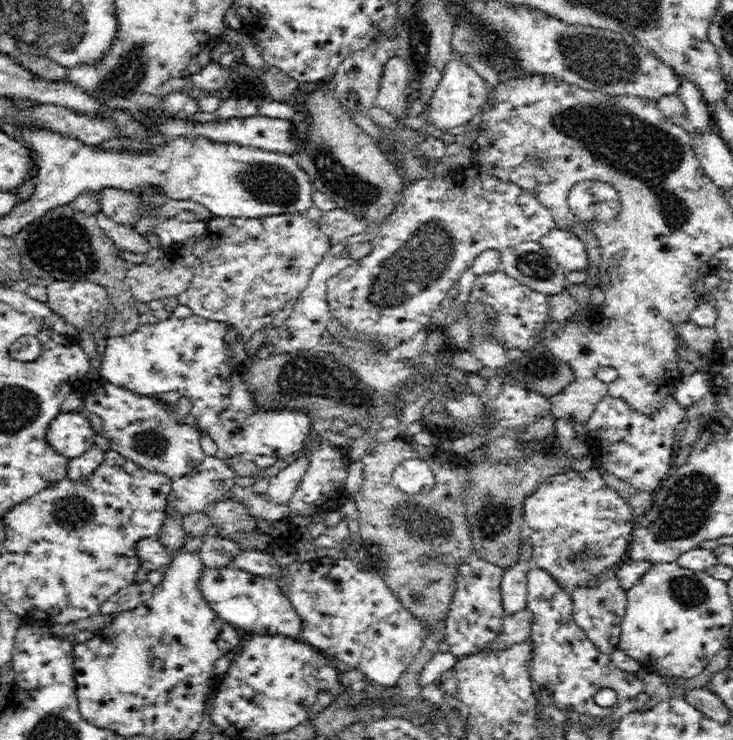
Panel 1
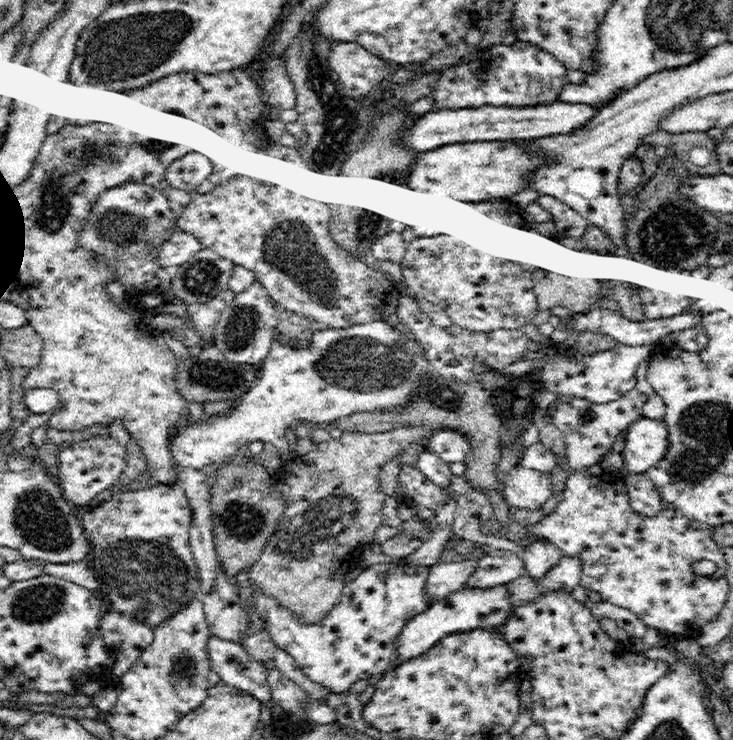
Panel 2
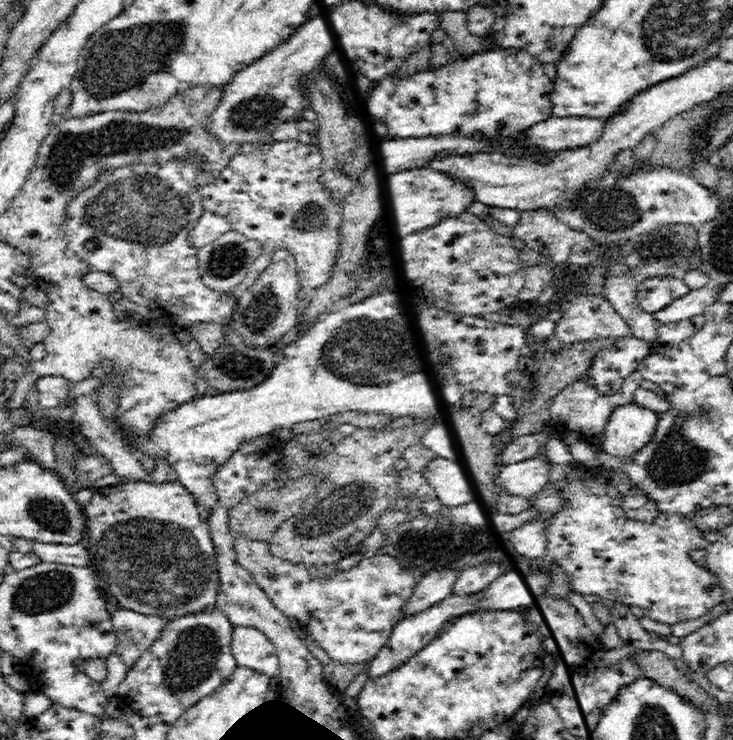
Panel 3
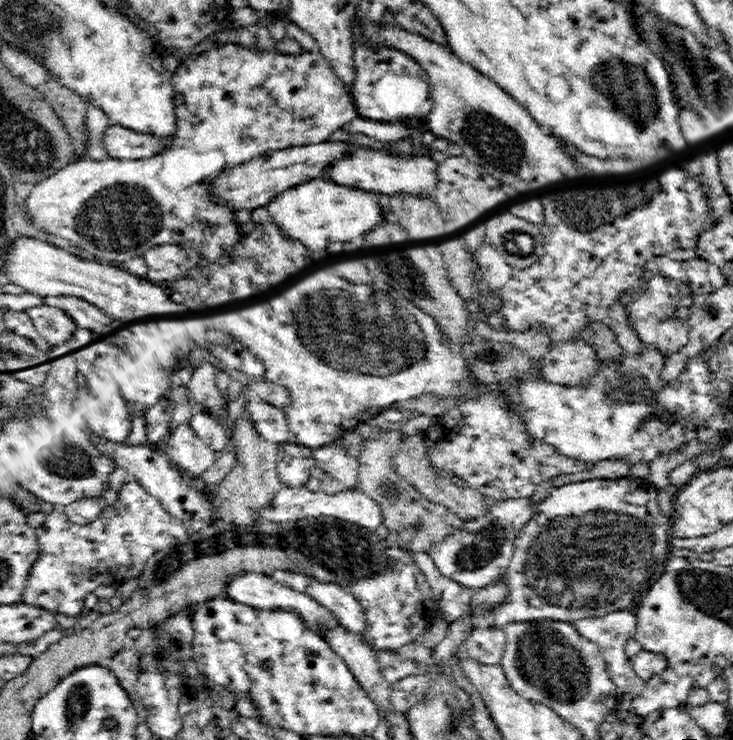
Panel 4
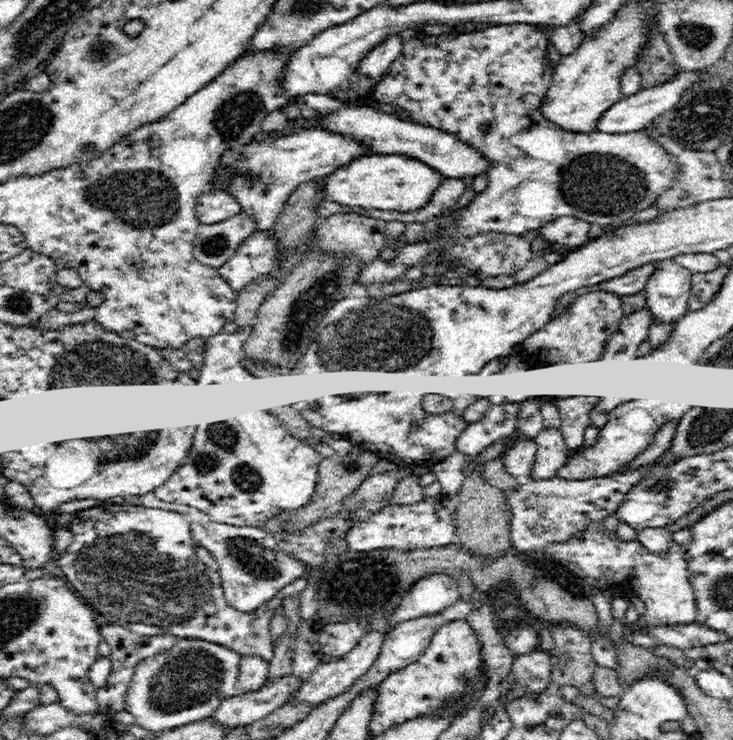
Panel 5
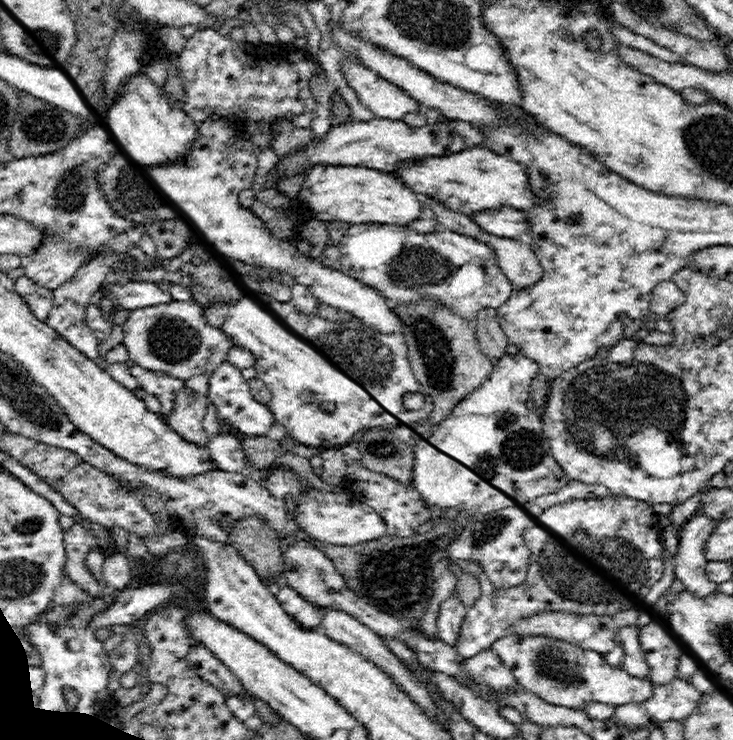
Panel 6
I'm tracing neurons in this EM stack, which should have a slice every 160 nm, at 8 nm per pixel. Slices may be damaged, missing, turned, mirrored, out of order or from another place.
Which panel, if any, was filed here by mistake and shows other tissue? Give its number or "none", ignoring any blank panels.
none

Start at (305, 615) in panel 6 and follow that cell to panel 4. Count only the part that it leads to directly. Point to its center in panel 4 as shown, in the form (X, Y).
(295, 682)

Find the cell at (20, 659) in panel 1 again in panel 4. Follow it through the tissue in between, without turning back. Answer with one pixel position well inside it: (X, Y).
(69, 728)

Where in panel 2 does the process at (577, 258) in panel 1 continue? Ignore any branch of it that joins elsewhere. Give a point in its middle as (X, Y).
(177, 249)

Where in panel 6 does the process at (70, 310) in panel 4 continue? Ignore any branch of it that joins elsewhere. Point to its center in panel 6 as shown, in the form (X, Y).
(129, 297)

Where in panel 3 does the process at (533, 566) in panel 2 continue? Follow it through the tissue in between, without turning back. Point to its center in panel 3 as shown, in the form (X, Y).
(528, 542)

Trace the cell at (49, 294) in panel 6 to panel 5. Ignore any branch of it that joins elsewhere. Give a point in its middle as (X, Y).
(705, 286)

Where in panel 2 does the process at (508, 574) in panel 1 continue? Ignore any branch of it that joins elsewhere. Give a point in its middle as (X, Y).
(372, 367)

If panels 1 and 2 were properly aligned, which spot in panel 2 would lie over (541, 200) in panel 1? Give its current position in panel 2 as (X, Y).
(188, 210)

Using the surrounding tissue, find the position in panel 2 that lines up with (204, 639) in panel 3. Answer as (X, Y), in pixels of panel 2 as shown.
(191, 661)

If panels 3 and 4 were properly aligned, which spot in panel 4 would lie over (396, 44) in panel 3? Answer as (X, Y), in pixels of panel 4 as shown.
(318, 47)

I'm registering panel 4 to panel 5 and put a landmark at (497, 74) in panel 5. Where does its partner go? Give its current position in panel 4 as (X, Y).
(232, 87)

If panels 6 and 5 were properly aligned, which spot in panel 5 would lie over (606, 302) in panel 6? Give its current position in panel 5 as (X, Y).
(120, 278)

